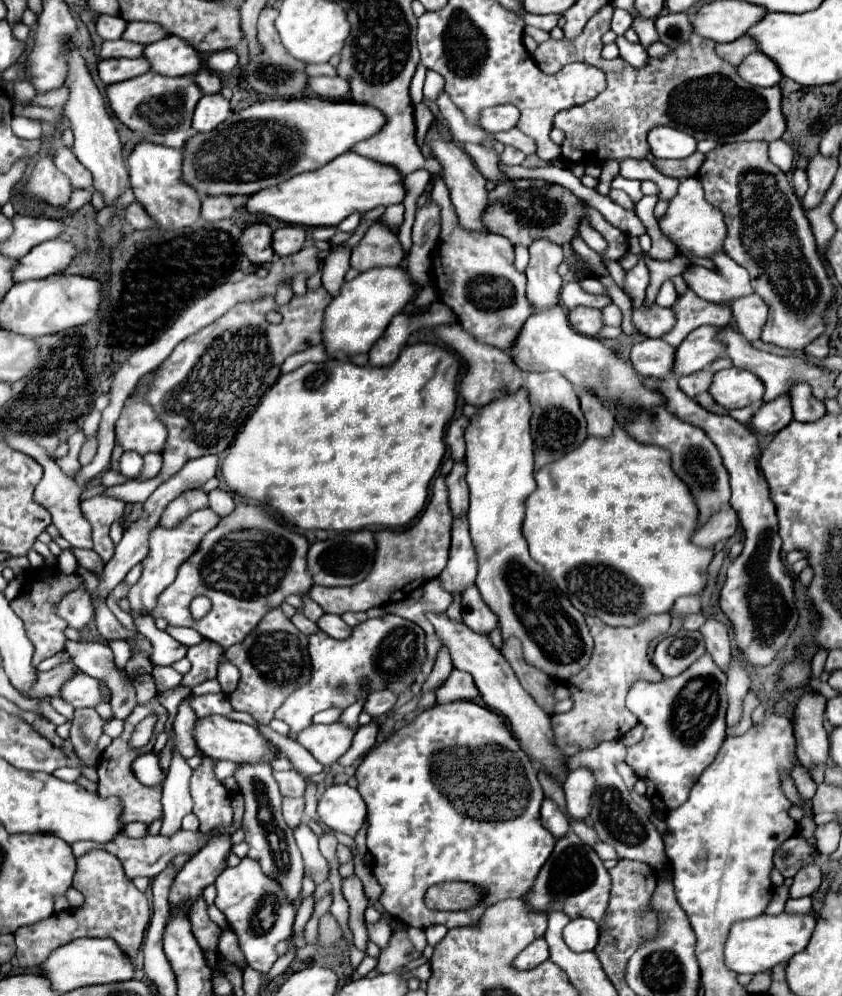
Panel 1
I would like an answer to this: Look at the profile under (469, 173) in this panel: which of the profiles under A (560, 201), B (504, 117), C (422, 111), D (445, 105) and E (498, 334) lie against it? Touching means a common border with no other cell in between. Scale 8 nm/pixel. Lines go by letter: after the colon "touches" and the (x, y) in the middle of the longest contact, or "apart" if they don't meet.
A: touches (483, 211)
B: apart
C: touches (426, 130)
D: touches (456, 143)
E: touches (454, 208)

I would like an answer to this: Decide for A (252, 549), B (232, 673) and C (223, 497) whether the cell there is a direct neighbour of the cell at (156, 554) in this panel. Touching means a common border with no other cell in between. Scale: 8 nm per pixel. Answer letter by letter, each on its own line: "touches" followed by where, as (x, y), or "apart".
A: touches (182, 564)
B: apart
C: touches (215, 512)

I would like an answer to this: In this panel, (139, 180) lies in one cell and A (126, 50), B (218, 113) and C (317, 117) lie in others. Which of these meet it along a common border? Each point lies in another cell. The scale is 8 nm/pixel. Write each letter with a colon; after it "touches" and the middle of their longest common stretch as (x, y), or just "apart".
A: apart
B: apart
C: touches (184, 180)

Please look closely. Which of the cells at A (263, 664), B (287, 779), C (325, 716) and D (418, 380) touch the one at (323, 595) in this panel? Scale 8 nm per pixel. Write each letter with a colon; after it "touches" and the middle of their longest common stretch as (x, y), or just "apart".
A: apart
B: apart
C: apart
D: touches (415, 519)

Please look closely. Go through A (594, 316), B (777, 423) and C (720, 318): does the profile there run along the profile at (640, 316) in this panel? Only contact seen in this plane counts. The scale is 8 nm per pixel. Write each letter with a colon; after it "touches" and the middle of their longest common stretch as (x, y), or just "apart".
A: apart
B: apart
C: touches (671, 325)

